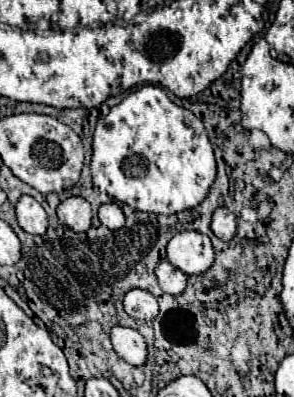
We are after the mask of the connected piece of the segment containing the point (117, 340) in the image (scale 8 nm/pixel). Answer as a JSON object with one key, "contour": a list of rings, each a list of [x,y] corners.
{"contour":[[[114,326],[110,330],[110,340],[120,358],[124,358],[128,364],[142,366],[146,362],[146,344],[138,330],[128,326]]]}

